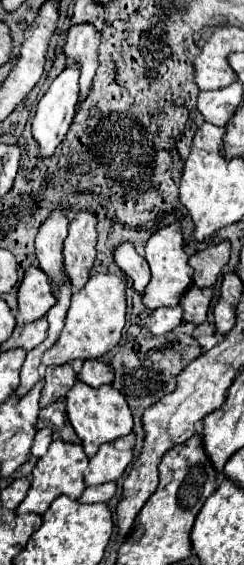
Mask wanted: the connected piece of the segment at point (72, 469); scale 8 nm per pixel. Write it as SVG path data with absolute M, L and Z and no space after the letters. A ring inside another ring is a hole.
M44 427L38 435L36 441L32 445L32 455L34 457L42 457L38 459L34 471L32 471L32 487L26 495L26 499L18 505L16 513L38 513L44 515L46 509L50 507L50 503L58 497L58 495L68 495L70 499L78 499L82 495L82 491L86 489L84 483L84 469L88 467L88 457L82 449L82 445L76 443L66 443L62 439L54 439L52 441L52 429ZM50 447L50 449L48 449ZM48 451L48 453L46 453Z

